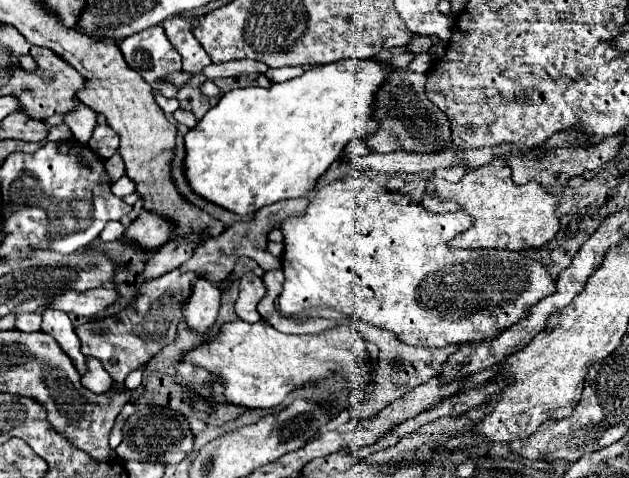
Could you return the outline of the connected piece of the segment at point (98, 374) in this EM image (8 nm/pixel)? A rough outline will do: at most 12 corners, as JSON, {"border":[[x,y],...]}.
{"border":[[98,360],[90,366],[82,386],[94,394],[102,394],[110,388],[112,378],[104,372]]}

